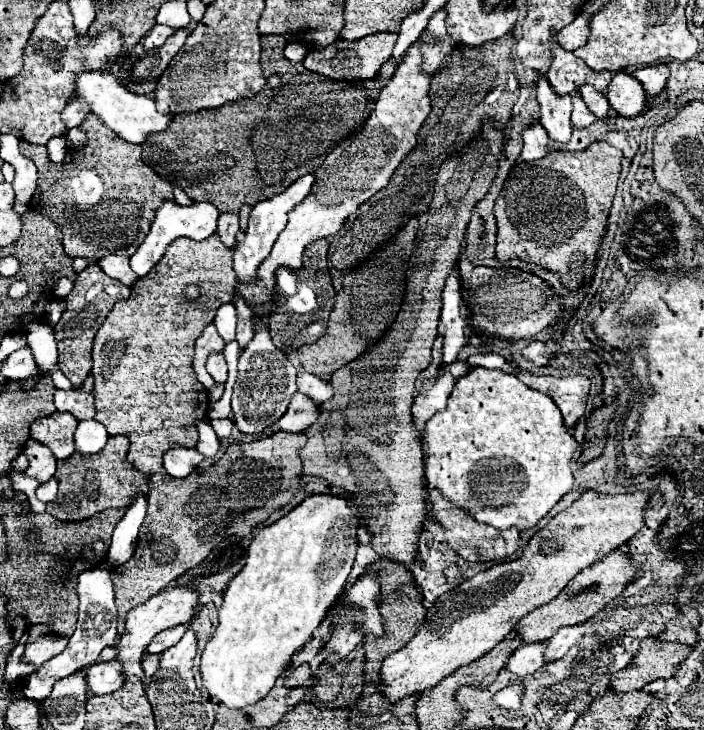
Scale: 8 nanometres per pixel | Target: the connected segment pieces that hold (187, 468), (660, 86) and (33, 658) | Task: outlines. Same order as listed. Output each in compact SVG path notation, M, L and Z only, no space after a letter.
M174 446L164 454L164 468L174 478L186 478L204 458L194 448Z
M656 64L656 66L644 66L634 70L634 78L638 78L646 92L650 94L648 100L654 100L654 94L660 94L666 86L668 80L668 66L666 64Z
M54 632L42 634L34 642L26 644L26 650L22 654L22 662L40 668L48 658L60 654L66 648L66 644L68 644L68 636L60 636Z

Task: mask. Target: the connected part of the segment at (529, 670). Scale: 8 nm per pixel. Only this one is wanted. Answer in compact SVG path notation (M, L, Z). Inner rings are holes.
M532 642L532 644L520 646L520 650L512 654L506 670L512 670L518 676L534 674L538 668L550 664L550 660L546 660L544 656L544 650L546 650L546 642Z

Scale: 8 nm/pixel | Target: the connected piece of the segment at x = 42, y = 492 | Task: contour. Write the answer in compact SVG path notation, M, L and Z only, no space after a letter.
M50 478L46 484L42 484L38 490L36 490L36 498L44 504L52 502L56 498L56 492L58 492L58 482L56 478Z

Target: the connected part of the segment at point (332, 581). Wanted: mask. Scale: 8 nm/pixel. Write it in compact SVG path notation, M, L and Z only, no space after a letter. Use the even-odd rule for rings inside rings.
M310 494L286 516L270 526L260 528L250 546L244 568L230 580L220 608L216 634L202 652L202 678L210 696L228 708L246 708L256 704L272 690L292 654L300 650L326 616L326 608L340 596L356 556L358 518L352 514L346 498L334 494Z

